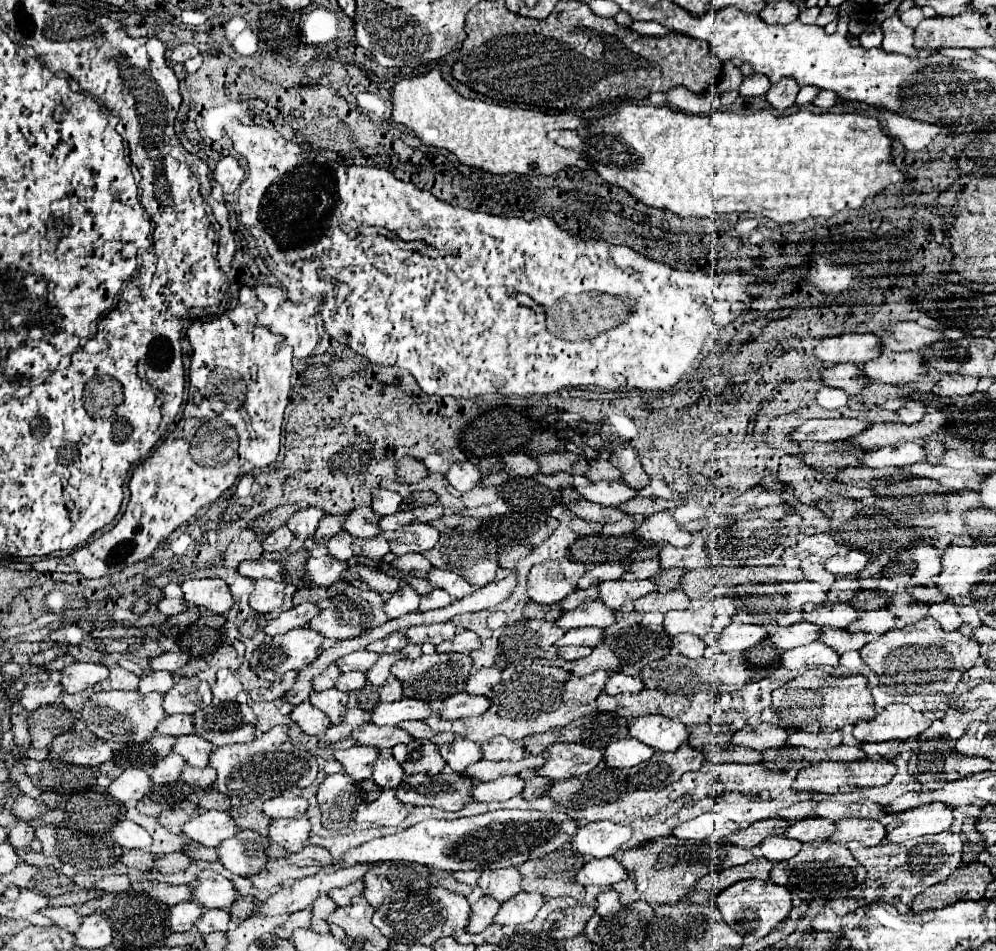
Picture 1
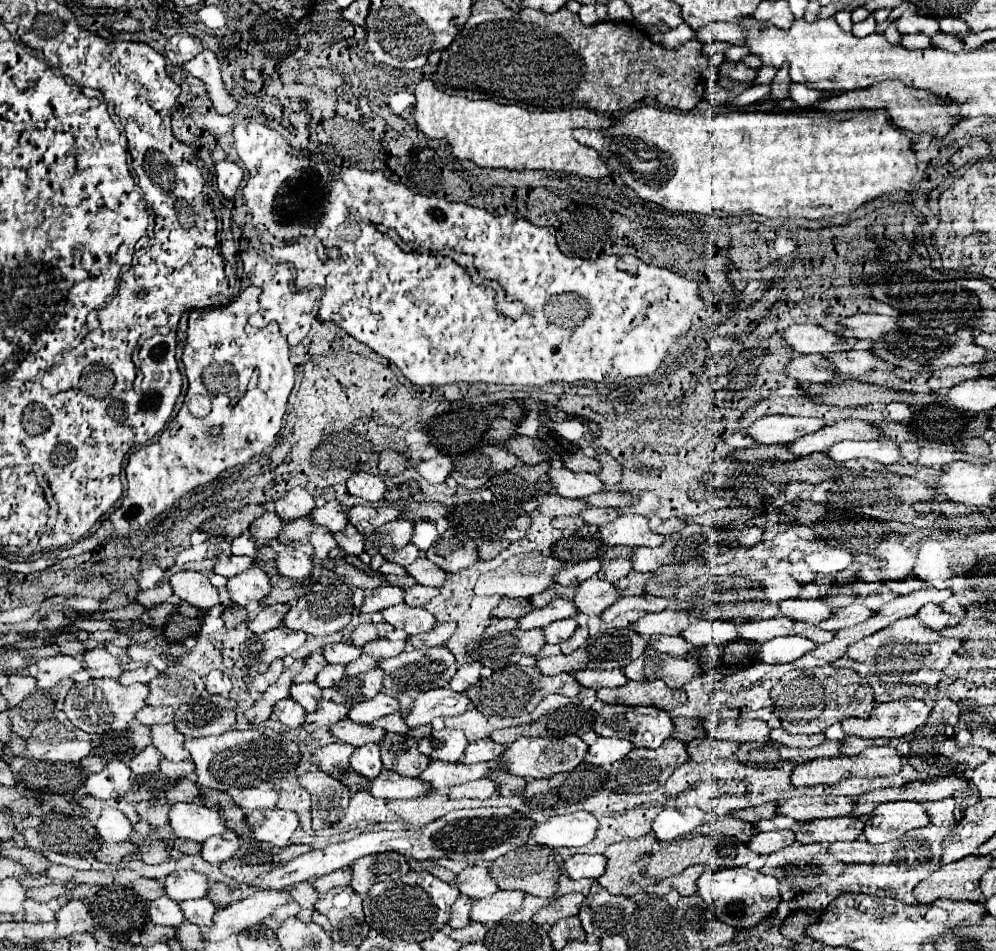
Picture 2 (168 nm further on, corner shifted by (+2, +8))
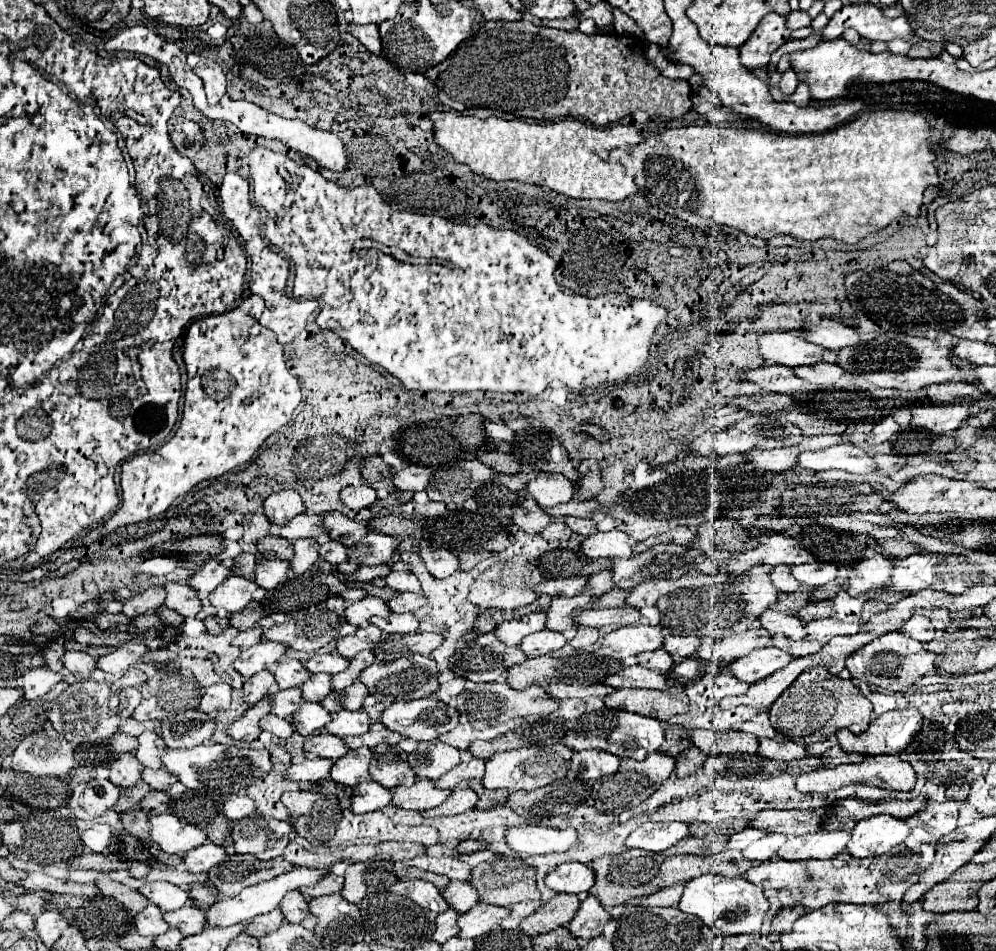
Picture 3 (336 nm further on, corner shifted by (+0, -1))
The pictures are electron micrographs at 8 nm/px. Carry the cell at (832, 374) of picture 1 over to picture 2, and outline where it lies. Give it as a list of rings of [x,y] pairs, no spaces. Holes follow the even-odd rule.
[[[794,355],[784,373],[800,383],[828,383],[834,379],[834,371],[824,355]]]

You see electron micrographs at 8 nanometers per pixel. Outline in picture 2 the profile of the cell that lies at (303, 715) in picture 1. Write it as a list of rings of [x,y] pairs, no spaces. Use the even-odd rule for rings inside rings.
[[[284,699],[284,701],[278,701],[276,705],[274,705],[274,717],[282,723],[282,725],[288,725],[288,727],[292,727],[292,729],[296,729],[296,727],[300,727],[302,723],[304,723],[304,715],[306,715],[306,711],[304,709],[300,709],[300,705],[296,705],[294,701],[290,701],[290,699]]]

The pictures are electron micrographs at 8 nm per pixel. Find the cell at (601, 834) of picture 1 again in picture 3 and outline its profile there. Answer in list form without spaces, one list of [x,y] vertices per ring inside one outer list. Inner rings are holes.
[[[516,826],[508,828],[506,842],[518,854],[556,854],[566,852],[578,842],[574,828],[556,830],[544,826]]]

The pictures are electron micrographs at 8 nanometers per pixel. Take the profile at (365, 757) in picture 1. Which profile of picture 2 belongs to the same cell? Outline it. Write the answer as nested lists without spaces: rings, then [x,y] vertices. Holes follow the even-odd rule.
[[[330,743],[326,747],[314,749],[310,755],[310,763],[314,763],[324,773],[334,773],[336,769],[348,769],[348,757],[352,755],[350,745]]]

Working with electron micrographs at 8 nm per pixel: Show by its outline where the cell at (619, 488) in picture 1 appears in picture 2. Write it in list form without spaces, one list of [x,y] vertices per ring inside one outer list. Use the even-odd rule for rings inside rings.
[[[550,467],[548,477],[550,477],[550,483],[556,489],[556,493],[560,493],[560,497],[582,499],[592,493],[604,491],[604,485],[600,483],[598,475],[594,475],[594,473],[574,473],[564,467],[562,469]]]

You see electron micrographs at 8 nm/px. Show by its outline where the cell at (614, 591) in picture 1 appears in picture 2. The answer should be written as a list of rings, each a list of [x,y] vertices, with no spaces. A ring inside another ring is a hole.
[[[590,577],[588,581],[580,583],[574,593],[574,605],[578,613],[584,615],[600,615],[612,601],[616,601],[616,587],[600,577]]]

